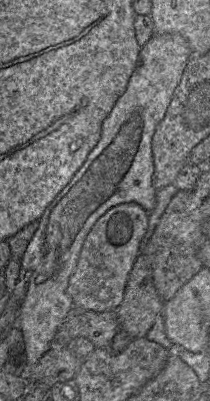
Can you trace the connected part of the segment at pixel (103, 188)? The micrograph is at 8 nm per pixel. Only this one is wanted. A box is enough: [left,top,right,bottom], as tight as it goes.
[17,34,191,382]

